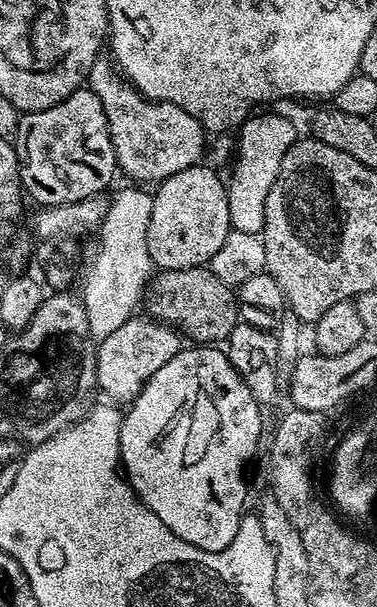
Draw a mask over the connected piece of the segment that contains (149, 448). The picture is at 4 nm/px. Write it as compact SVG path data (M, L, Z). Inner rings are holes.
M181 348L180 353L174 355L174 359L170 359L170 363L166 363L166 367L154 371L154 375L144 384L142 391L136 396L136 400L127 406L128 413L126 409L120 422L120 463L128 484L140 498L141 503L150 511L154 511L154 515L158 515L158 519L162 519L162 523L166 523L166 527L170 527L170 531L174 531L174 535L178 535L178 539L182 539L202 551L217 553L230 547L240 526L240 519L246 513L246 509L244 509L244 464L251 459L252 452L255 451L256 444L260 441L262 407L256 402L254 395L250 395L250 387L246 387L246 383L242 383L238 371L234 371L228 354L223 348L192 348L196 349Z

